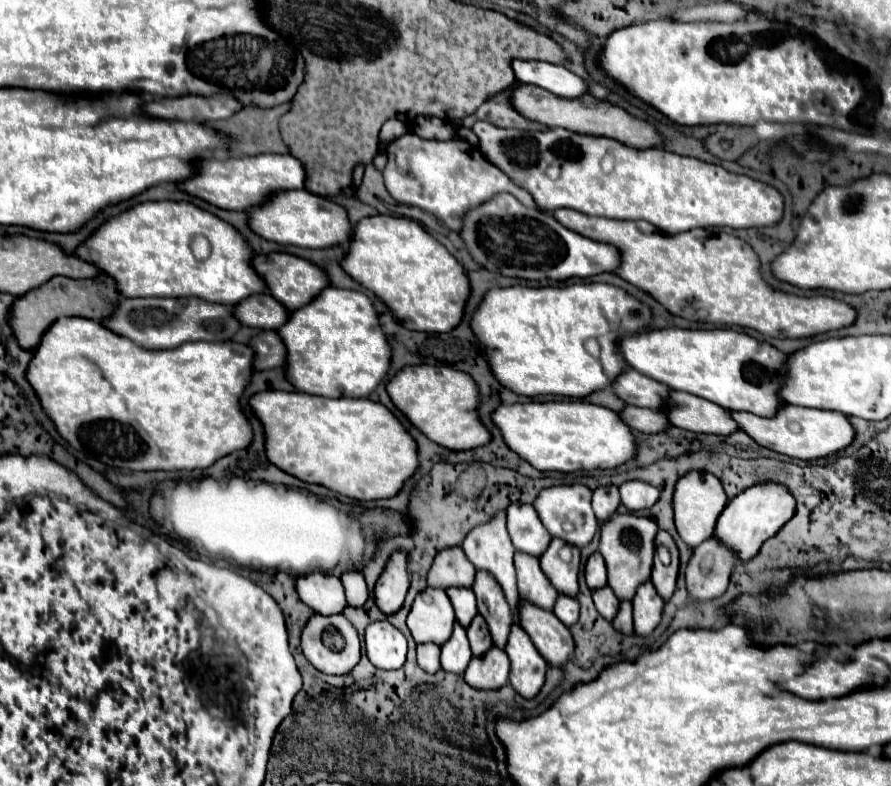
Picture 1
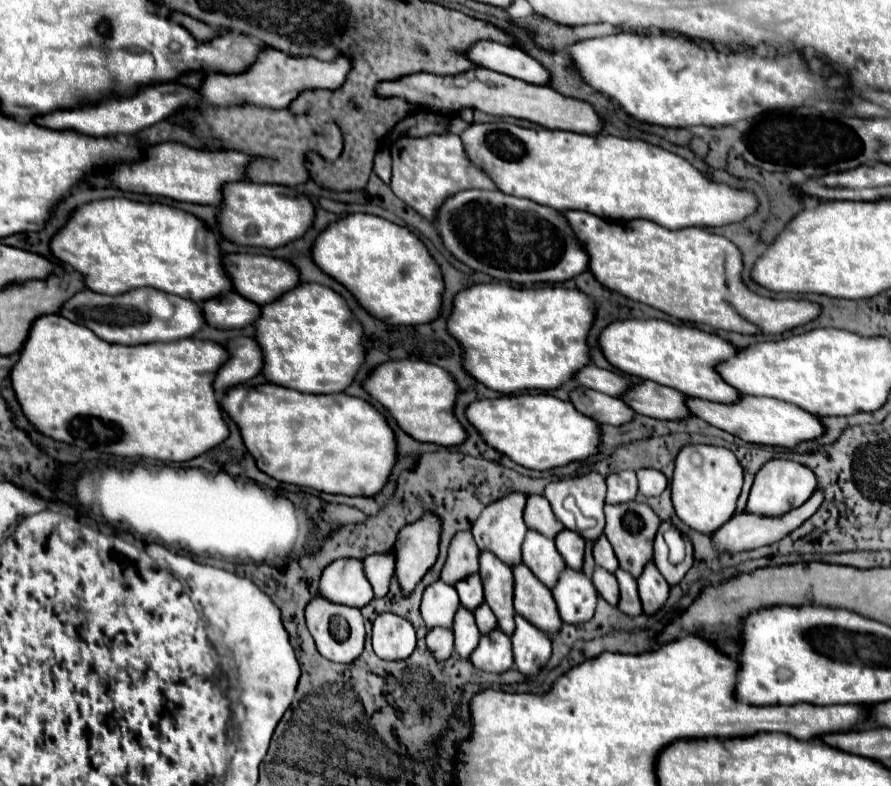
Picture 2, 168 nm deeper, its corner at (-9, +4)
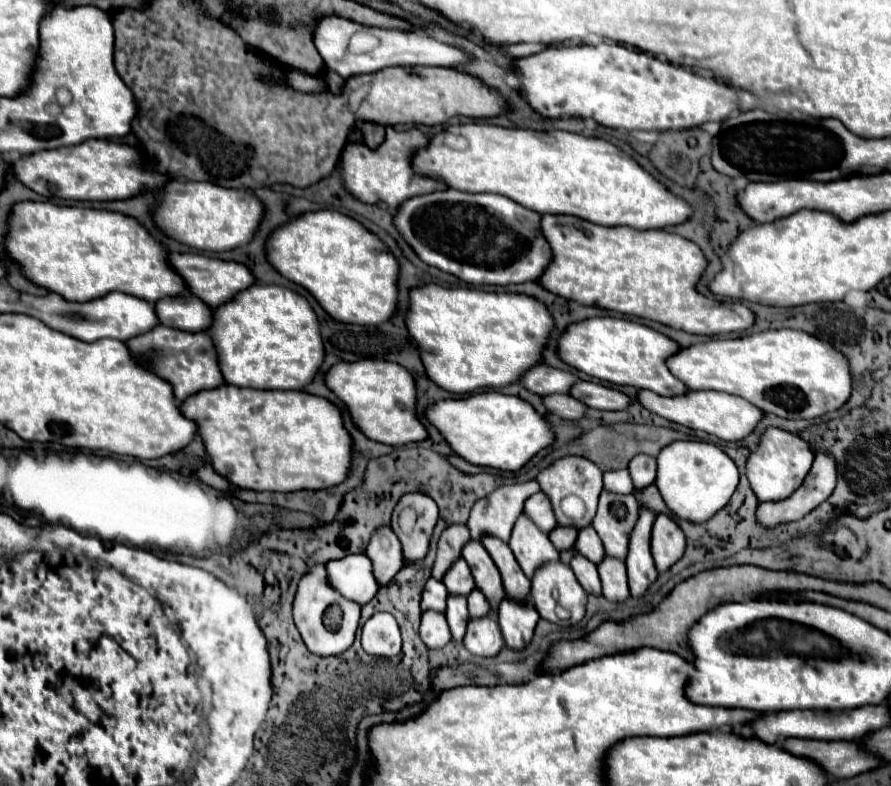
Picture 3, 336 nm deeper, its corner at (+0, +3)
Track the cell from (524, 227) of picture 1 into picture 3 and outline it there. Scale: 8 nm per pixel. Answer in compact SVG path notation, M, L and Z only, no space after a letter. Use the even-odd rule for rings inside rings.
M432 191L404 201L394 213L394 225L426 265L474 285L536 281L552 261L550 245L540 233L540 215L504 195Z

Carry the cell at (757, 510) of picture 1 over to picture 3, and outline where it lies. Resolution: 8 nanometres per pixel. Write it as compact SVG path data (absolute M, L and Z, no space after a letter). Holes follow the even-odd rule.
M768 427L760 437L758 447L748 457L746 477L760 503L778 501L798 489L798 485L804 481L806 473L810 471L812 461L814 461L814 451L810 449L810 443L806 443L802 437L798 437L794 433L788 433L788 431L782 431L776 427Z

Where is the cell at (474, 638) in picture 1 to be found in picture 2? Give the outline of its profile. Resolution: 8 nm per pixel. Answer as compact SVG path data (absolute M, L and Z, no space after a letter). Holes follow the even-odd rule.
M481 604L473 614L475 614L475 620L477 620L477 628L479 628L479 632L481 632L483 636L497 626L495 614L491 612L491 608L487 608L487 604Z

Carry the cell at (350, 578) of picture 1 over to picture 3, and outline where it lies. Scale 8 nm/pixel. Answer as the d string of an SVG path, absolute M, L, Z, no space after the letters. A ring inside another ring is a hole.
M382 525L374 531L366 547L366 555L374 565L374 575L380 585L390 583L390 579L404 567L402 545L390 525Z

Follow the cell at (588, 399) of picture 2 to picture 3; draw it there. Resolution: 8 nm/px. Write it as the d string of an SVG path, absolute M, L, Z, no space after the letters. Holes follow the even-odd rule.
M554 393L548 397L542 397L542 403L552 415L558 415L562 419L580 419L586 411L586 405L572 399L570 395L556 395Z

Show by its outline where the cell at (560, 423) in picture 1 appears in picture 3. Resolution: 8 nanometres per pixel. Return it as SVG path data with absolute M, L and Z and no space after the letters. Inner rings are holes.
M484 391L466 399L444 399L426 407L426 419L438 429L448 447L462 459L480 467L494 467L502 471L516 471L526 465L538 451L554 441L554 431L538 415L530 403Z

